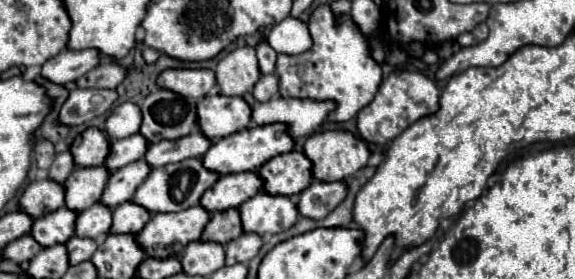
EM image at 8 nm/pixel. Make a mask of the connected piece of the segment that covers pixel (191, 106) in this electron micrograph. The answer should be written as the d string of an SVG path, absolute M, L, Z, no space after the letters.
M169 89L151 93L141 103L143 123L141 135L159 143L163 139L181 139L197 129L197 103L195 99L181 97Z

